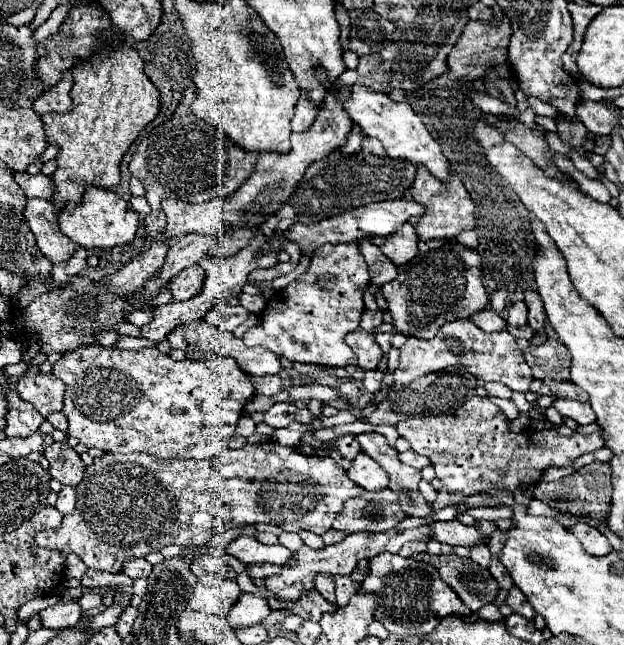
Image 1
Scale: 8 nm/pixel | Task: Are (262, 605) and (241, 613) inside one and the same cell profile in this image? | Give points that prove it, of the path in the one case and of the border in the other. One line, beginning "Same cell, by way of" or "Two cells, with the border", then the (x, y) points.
Same cell, by way of (251, 609)

